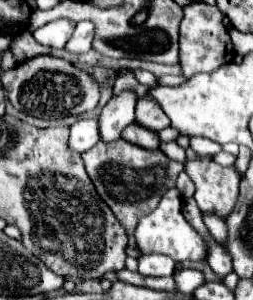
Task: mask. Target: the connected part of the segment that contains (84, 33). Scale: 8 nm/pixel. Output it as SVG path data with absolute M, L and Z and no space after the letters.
M79 21L65 49L71 53L85 53L91 49L91 41L95 35L95 25L91 21Z

